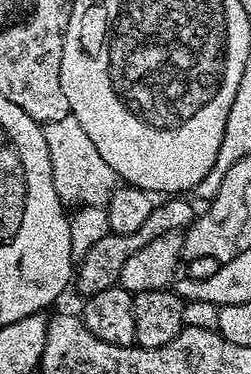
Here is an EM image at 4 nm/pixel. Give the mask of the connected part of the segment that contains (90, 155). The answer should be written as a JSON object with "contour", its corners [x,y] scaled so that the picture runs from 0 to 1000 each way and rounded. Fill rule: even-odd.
{"contour":[[[287,305],[255,310],[235,326],[175,334],[187,369],[187,412],[203,412],[203,465],[219,487],[219,519],[263,551],[414,551],[434,521],[470,500],[474,476],[410,433],[394,401],[378,401],[363,369],[347,369],[331,337],[315,337]]]}

